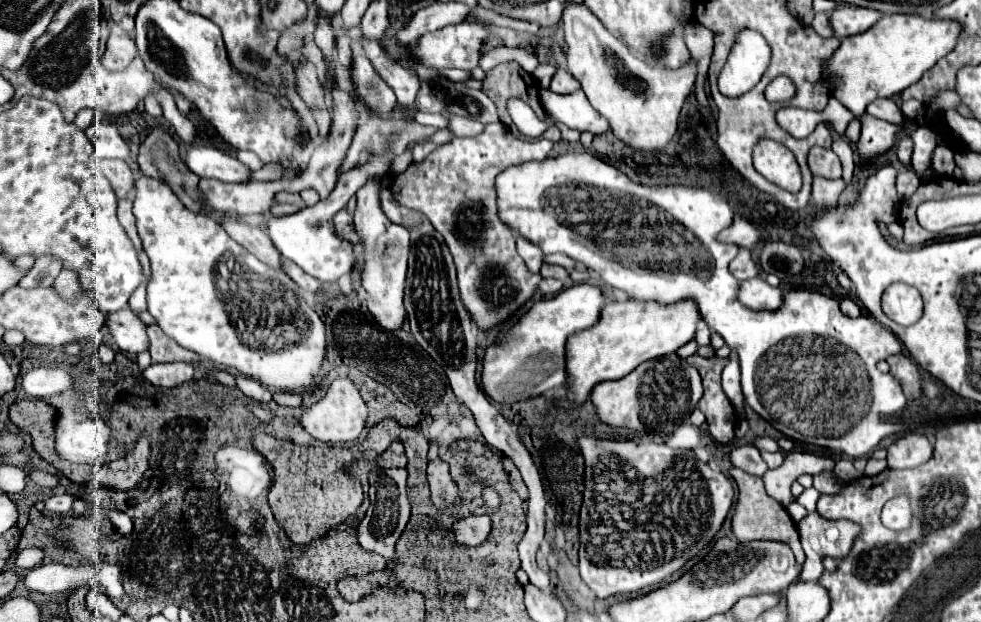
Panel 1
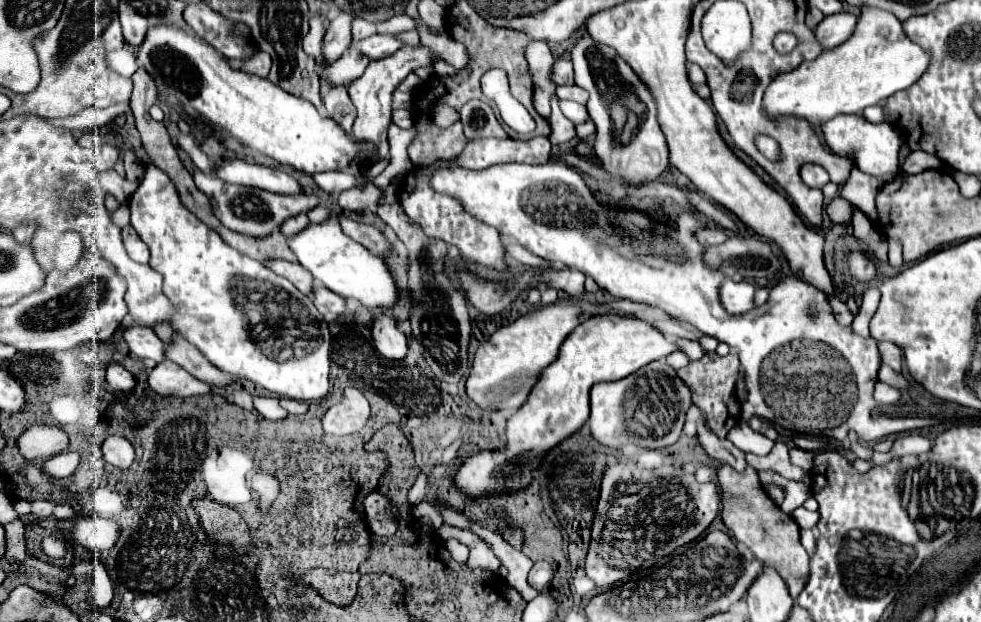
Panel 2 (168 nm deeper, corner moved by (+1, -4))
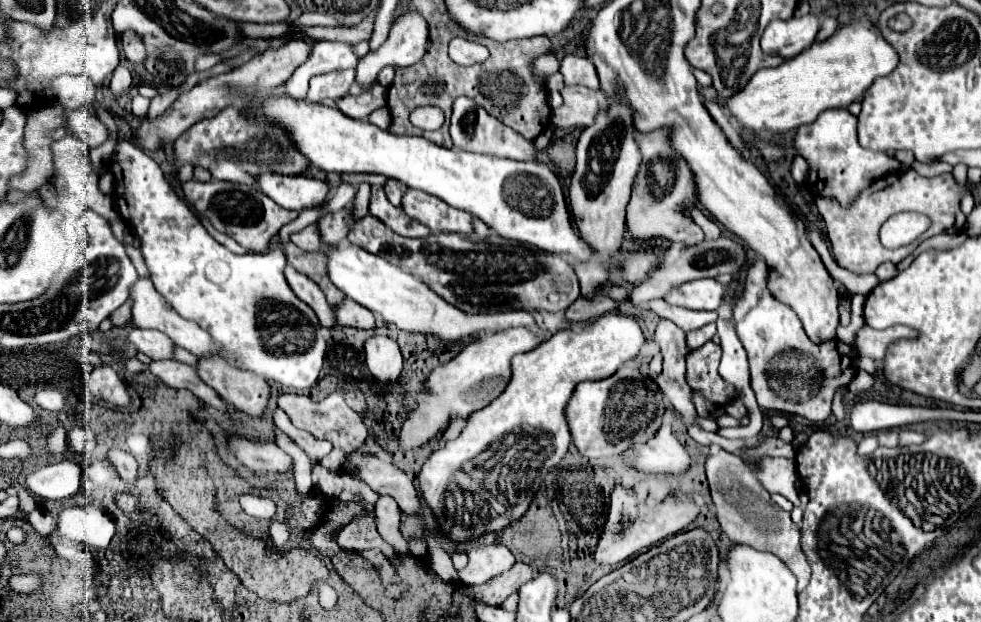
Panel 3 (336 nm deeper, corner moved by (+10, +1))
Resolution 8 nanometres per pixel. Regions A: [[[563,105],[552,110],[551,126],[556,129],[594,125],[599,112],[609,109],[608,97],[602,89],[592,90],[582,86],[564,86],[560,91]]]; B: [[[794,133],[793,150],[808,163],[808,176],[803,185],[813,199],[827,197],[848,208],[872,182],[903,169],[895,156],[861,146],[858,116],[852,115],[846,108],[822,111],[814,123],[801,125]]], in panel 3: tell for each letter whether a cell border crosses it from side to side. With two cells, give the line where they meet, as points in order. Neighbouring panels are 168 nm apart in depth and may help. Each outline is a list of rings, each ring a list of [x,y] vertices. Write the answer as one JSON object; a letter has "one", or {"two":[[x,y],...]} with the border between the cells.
{"A":"one","B":"one"}

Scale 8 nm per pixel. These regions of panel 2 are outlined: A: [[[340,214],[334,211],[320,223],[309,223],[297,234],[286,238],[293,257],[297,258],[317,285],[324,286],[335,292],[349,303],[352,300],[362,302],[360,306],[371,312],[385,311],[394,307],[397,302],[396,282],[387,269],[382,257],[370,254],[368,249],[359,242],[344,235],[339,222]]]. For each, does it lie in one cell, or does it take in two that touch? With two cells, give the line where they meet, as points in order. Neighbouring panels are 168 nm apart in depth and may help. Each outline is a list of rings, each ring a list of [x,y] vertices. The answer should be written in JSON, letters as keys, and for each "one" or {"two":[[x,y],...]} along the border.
{"A":"one"}

